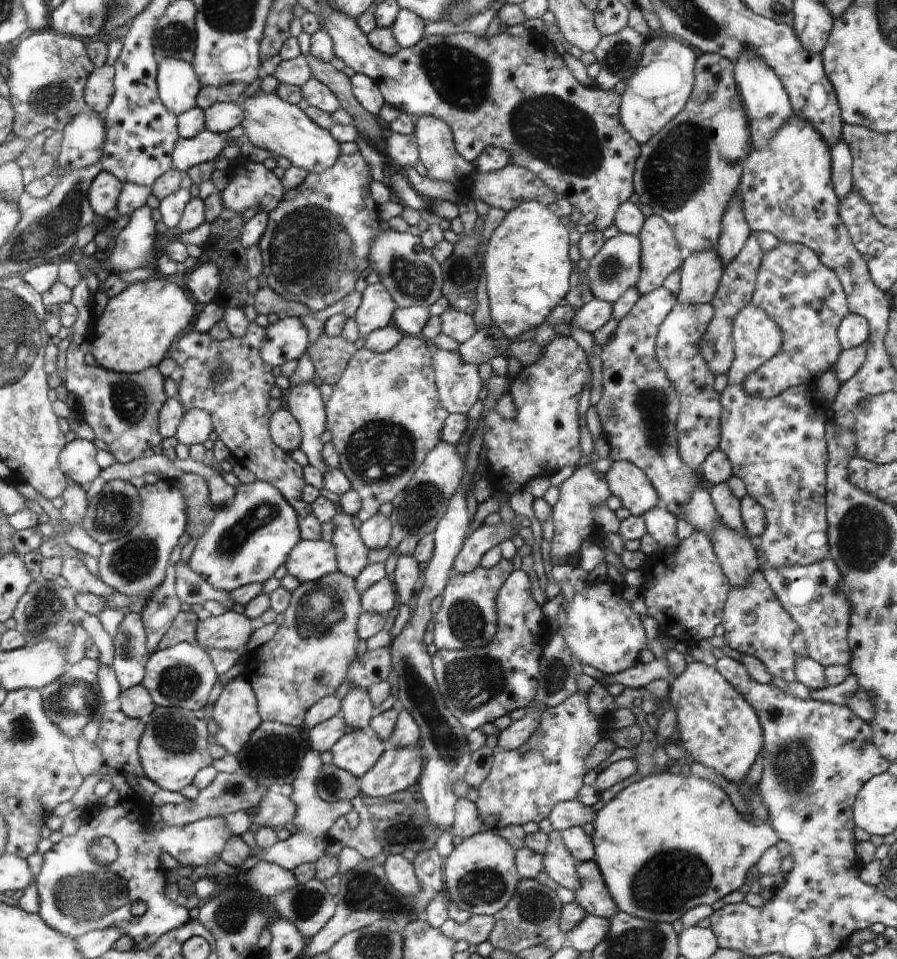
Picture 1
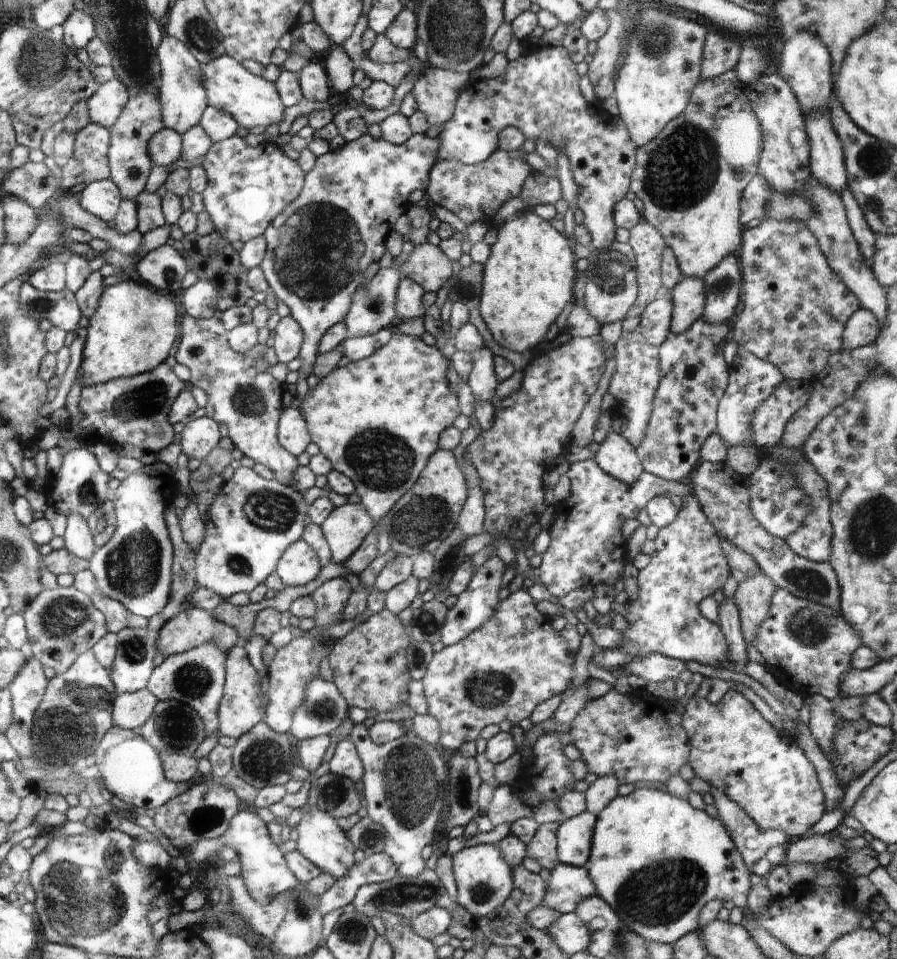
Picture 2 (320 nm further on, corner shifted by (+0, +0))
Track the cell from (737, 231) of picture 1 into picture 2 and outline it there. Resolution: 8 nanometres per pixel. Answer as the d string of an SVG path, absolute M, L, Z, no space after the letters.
M728 256L713 271L709 271L704 276L707 286L707 304L706 310L703 312L703 320L710 320L712 324L728 324L734 320L734 312L738 312L736 306L740 301L740 284L742 284L743 276L740 276L740 268L734 256Z

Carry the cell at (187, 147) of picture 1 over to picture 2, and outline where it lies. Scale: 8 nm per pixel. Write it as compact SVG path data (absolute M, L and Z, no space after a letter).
M165 126L163 131L151 140L150 154L154 166L162 166L162 168L182 160L184 158L183 135Z

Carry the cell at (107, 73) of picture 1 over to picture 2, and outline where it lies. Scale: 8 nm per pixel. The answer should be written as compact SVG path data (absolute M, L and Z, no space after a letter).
M112 78L102 83L95 95L86 102L90 120L109 130L123 115L130 97L127 86L122 81Z

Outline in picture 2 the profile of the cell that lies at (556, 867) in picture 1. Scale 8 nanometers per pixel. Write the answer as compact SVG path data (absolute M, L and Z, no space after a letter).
M541 823L534 838L526 845L527 857L533 858L542 869L552 871L559 864L559 824Z

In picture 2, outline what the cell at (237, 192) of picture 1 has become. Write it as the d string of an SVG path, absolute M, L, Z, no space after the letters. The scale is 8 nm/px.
M237 135L213 143L210 151L204 156L201 166L204 168L208 180L206 188L201 193L205 212L210 216L213 228L230 243L236 240L247 242L256 239L256 236L264 235L264 232L279 217L280 212L283 212L288 204L299 199L300 192L303 191L306 183L306 174L299 162L288 158L276 144L264 142L256 148L252 148Z

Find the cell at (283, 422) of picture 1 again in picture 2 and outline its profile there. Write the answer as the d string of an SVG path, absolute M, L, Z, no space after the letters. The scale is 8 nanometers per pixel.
M291 407L284 410L278 428L278 440L293 456L299 456L306 451L312 438L302 413Z

